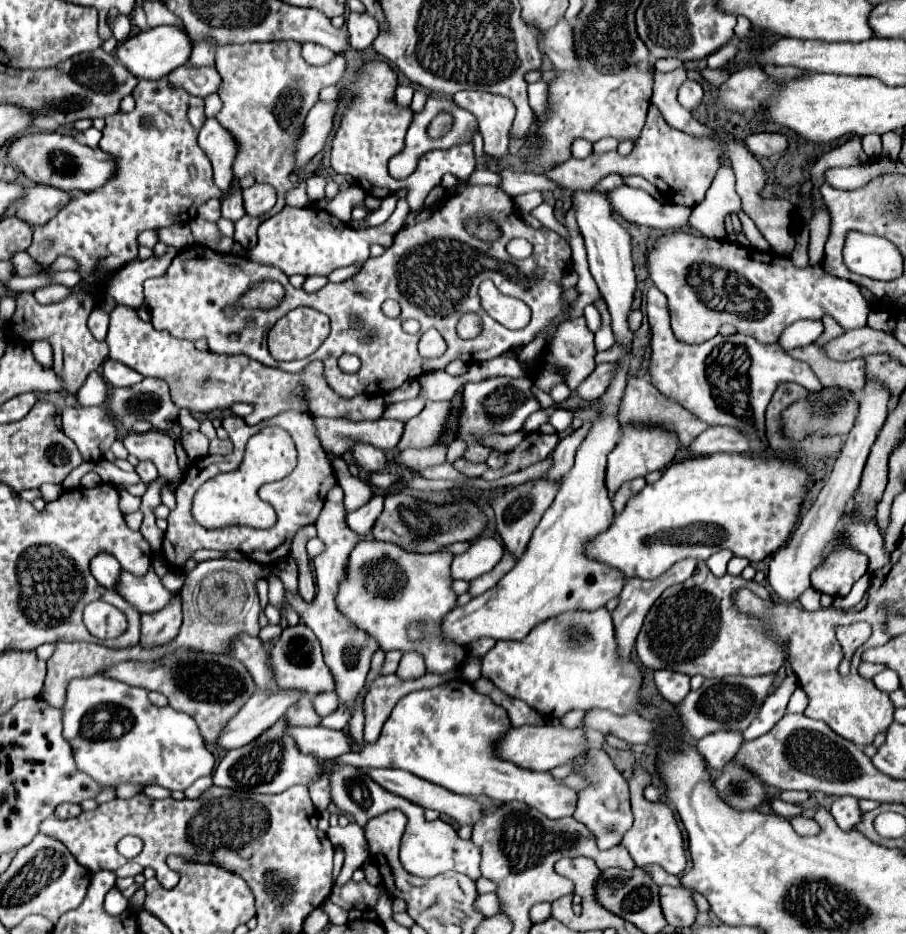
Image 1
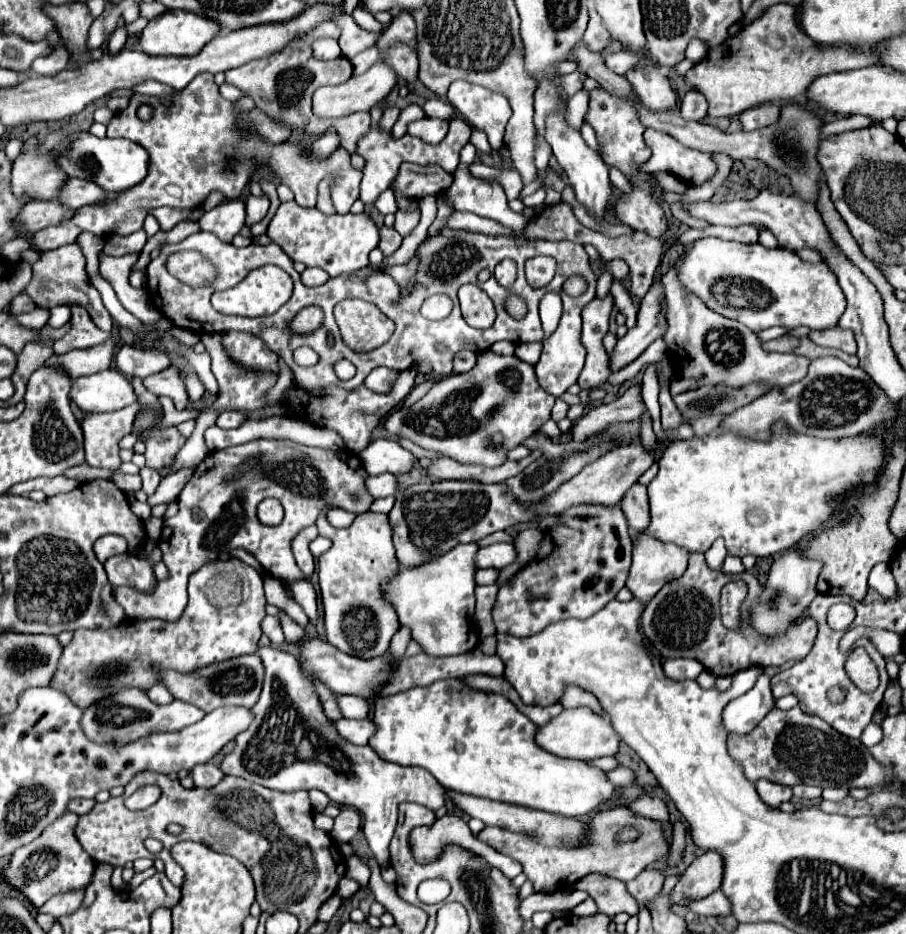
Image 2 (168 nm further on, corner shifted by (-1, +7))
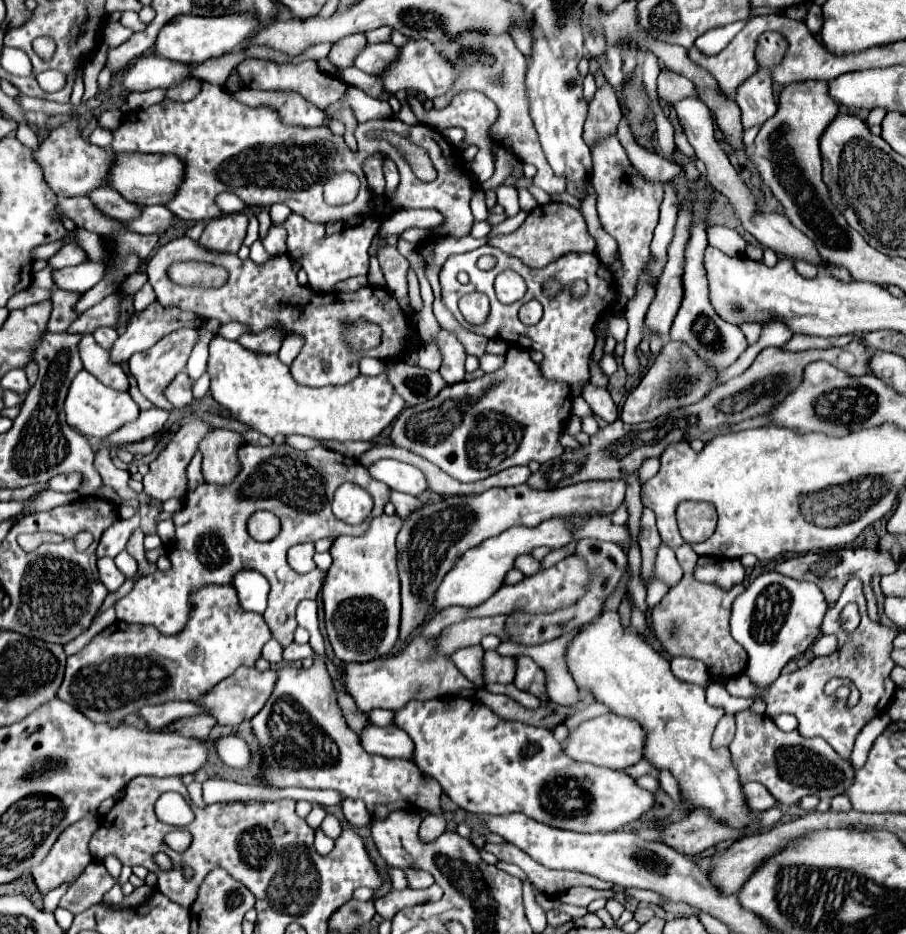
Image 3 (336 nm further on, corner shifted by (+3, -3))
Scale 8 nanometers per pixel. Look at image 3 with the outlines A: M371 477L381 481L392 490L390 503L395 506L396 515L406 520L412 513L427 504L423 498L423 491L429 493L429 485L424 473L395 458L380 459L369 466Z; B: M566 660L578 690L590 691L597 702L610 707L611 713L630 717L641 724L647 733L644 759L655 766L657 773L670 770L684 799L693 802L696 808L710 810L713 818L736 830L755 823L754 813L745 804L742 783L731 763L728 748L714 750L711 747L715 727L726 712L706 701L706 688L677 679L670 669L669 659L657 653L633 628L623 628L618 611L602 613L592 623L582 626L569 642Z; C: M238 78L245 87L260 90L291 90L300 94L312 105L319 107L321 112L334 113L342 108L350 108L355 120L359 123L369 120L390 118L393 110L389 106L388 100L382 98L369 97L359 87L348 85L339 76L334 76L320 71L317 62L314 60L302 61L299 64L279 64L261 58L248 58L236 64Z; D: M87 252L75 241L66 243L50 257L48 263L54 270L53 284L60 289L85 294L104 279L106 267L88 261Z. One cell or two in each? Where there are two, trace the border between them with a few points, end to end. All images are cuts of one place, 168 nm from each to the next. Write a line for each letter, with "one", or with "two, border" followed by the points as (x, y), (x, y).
A: two, border (392, 491), (398, 490), (420, 498)
B: one
C: two, border (347, 84), (343, 96), (338, 101), (335, 101), (326, 110), (327, 112)
D: two, border (87, 261), (73, 266), (63, 266), (54, 271)

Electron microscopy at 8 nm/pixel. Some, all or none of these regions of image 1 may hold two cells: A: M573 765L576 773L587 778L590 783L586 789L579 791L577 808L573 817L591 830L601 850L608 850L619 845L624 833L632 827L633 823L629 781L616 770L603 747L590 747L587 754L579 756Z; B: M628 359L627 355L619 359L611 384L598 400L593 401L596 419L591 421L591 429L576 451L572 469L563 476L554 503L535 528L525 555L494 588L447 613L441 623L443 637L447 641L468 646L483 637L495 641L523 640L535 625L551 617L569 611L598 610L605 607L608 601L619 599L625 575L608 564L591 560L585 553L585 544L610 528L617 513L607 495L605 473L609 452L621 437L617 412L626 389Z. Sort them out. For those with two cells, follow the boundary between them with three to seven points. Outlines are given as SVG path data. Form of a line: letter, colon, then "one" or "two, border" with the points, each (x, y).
A: one
B: one

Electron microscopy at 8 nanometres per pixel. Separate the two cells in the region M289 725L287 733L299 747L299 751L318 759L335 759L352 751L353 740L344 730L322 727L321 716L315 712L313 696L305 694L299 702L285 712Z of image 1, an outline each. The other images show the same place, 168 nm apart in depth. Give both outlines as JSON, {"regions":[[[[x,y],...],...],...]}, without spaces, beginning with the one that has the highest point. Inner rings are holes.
{"regions":[[[[301,696],[299,702],[285,712],[285,720],[289,727],[318,727],[321,716],[315,712],[313,696]]],[[[289,727],[287,733],[299,747],[299,751],[318,759],[335,759],[352,751],[353,740],[344,730],[322,727]]]]}

